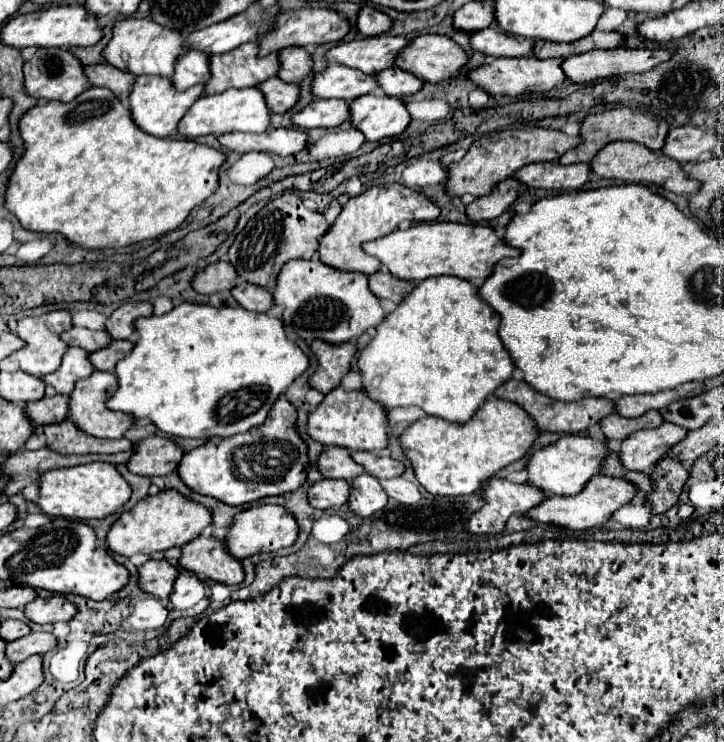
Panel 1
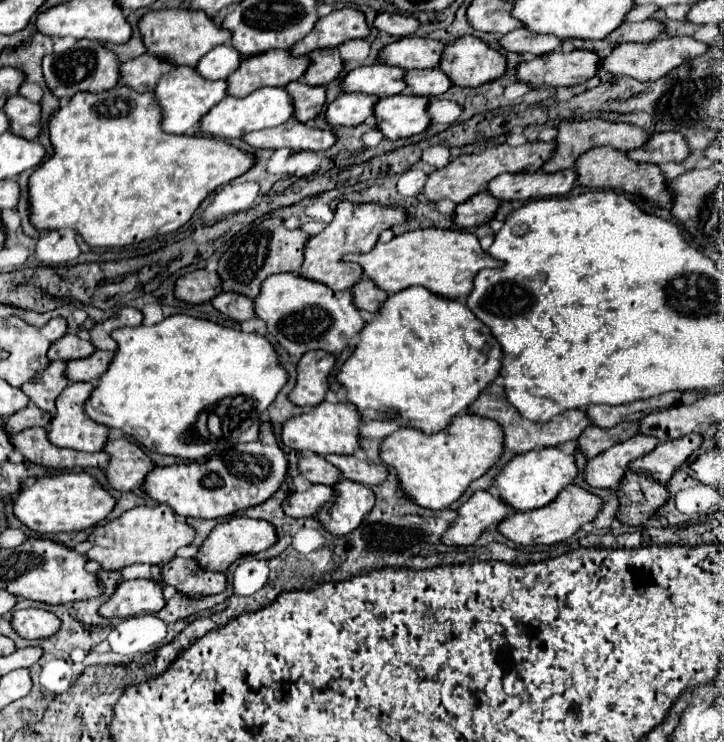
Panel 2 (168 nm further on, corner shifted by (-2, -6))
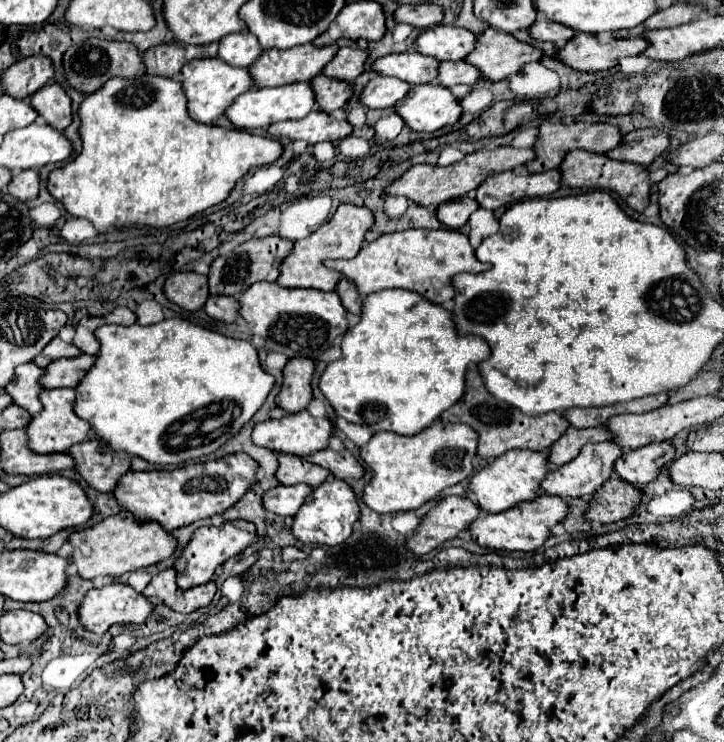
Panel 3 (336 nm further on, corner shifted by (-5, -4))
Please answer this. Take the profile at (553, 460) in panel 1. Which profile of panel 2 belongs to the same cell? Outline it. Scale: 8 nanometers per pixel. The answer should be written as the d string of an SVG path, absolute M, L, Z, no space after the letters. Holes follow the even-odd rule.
M540 448L526 454L514 456L492 480L492 486L498 490L500 500L514 508L516 512L528 512L550 504L564 486L568 486L578 476L574 466L574 456L564 454L560 448Z

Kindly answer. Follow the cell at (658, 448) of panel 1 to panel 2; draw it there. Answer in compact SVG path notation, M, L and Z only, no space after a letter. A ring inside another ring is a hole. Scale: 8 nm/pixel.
M632 436L620 444L614 444L596 458L588 460L584 468L586 484L592 488L616 488L628 470L628 462L644 456L644 452L652 452L656 446L658 440L652 436Z

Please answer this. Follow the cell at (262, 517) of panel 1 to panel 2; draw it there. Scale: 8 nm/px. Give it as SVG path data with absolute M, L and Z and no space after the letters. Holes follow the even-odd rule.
M230 518L226 522L220 522L218 526L214 526L214 530L210 532L210 536L202 542L198 554L196 554L196 562L202 570L210 570L210 572L226 572L226 568L248 554L258 554L266 548L270 548L272 544L276 544L276 530L272 524L264 522L264 520L252 520L252 518Z

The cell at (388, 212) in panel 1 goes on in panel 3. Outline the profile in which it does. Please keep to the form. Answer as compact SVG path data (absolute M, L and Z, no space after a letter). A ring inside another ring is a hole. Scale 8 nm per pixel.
M341 204L333 218L323 224L319 230L315 230L311 236L297 240L291 254L281 264L281 276L277 278L279 286L285 288L319 288L319 290L335 290L337 282L343 278L343 274L325 268L323 260L327 258L353 258L359 254L365 242L365 234L375 224L375 216L365 206L355 204Z

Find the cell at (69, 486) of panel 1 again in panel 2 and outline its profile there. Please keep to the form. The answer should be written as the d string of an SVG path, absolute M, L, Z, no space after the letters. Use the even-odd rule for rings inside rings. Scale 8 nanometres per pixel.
M60 472L38 478L32 486L20 488L18 496L12 500L14 516L32 532L38 534L58 534L58 532L74 532L96 526L104 520L116 500L86 472Z

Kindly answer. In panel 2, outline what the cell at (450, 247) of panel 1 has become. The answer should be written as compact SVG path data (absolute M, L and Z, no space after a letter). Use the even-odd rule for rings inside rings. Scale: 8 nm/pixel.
M426 228L426 230L410 230L404 232L400 236L394 236L388 244L376 244L368 254L346 254L344 262L356 262L362 266L364 274L384 292L392 294L392 292L400 292L404 288L410 286L424 286L428 288L432 294L442 296L442 298L450 298L450 300L460 300L466 298L472 290L472 276L476 272L480 272L482 268L498 268L500 262L494 260L492 256L488 256L480 244L478 238L470 232L464 230L442 230L442 228Z

